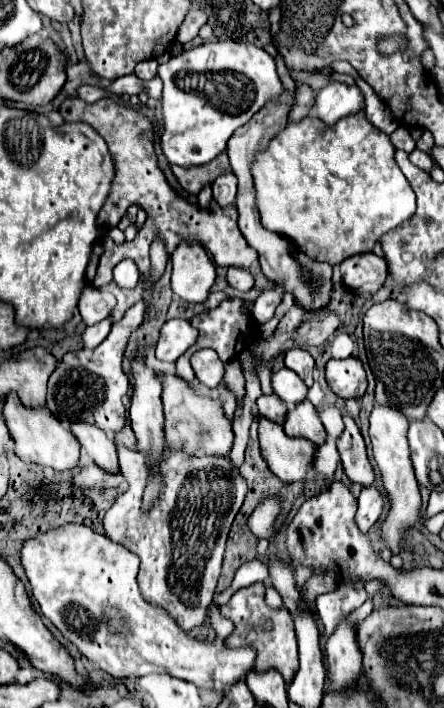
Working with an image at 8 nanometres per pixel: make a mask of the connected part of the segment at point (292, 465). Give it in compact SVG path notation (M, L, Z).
M258 416L258 440L262 458L280 480L298 482L306 478L316 452L310 440L286 436L280 424L272 424L264 416Z

